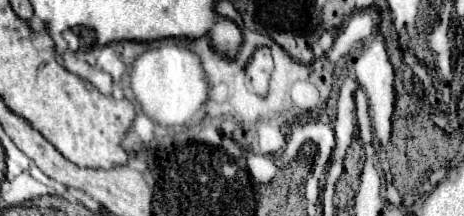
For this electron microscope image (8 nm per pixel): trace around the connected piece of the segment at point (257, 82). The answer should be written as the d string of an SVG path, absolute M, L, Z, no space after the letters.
M268 48L256 50L252 56L252 62L248 62L246 66L246 76L250 78L250 86L256 94L264 96L268 92L268 78L272 68L274 68L274 62L272 62L270 50Z

